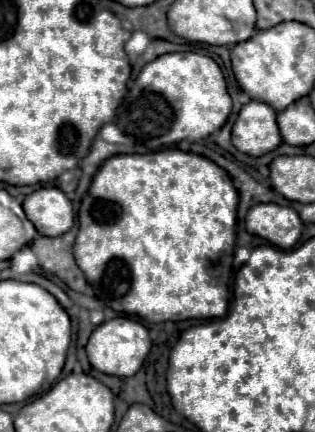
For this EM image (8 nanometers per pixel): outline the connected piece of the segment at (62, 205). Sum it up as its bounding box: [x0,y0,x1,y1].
[24,186,74,236]

